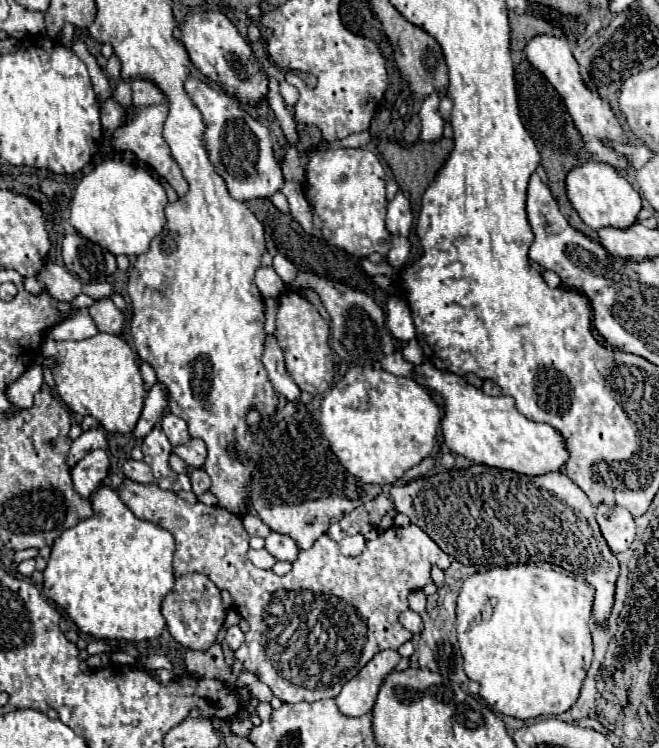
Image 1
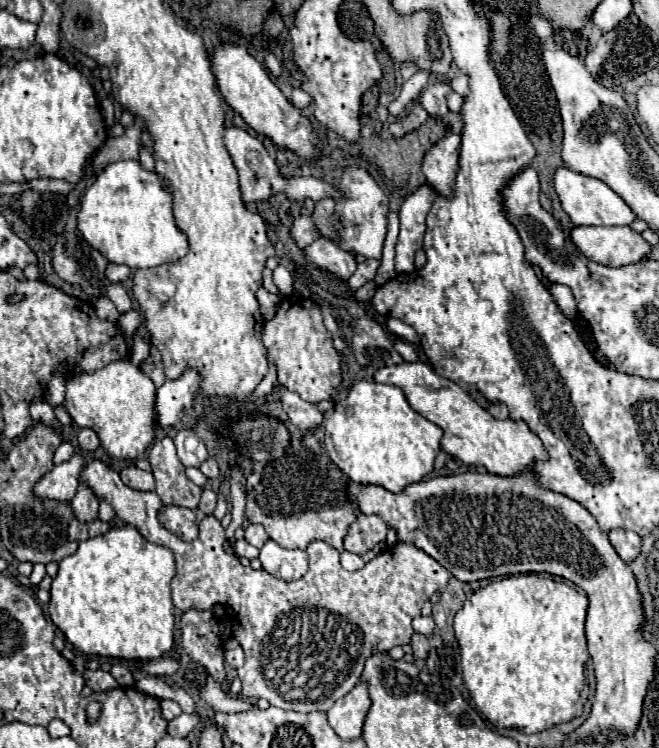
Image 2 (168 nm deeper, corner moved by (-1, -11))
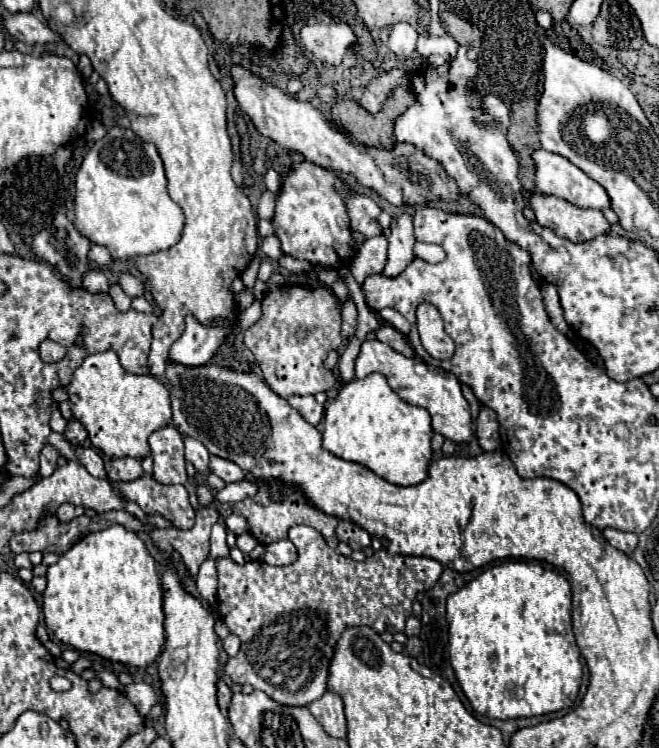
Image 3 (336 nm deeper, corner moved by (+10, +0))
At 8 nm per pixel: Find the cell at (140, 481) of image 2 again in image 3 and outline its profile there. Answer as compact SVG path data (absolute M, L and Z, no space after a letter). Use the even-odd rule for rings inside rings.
M133 457L113 458L106 462L104 467L112 481L135 481L143 475L141 461Z

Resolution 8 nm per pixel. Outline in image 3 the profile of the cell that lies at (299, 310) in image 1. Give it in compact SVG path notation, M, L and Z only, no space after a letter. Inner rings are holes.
M285 285L273 289L263 299L261 319L243 331L243 341L255 359L259 359L263 377L277 395L291 397L329 391L337 383L337 377L323 367L323 361L329 351L339 349L343 343L337 297L327 287L305 289Z

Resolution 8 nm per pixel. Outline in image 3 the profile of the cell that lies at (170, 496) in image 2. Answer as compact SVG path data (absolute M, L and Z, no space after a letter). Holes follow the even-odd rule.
M167 425L149 437L149 447L151 447L153 463L155 463L153 477L161 481L163 485L171 485L171 483L185 485L187 461L183 453L183 435L173 425Z

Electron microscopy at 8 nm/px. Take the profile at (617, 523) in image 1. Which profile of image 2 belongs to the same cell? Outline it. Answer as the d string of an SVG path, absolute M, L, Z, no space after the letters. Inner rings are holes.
M618 528L618 530L610 530L608 538L624 562L630 562L640 554L640 536L636 532Z

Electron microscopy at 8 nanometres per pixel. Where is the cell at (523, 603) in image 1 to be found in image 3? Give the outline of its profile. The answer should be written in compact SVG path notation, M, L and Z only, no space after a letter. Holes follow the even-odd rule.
M503 561L499 565L493 565L487 571L483 571L477 579L473 579L469 585L465 585L463 589L459 589L457 593L447 597L447 623L449 623L450 663L455 669L455 675L457 675L457 681L461 685L463 693L467 695L471 707L477 713L493 717L493 719L537 717L537 715L567 709L575 703L579 685L581 685L581 677L583 677L583 667L579 661L579 647L575 643L575 635L573 635L573 627L571 627L571 587L569 587L569 581L563 575L559 575L557 571L543 569L541 565L537 565L533 561Z

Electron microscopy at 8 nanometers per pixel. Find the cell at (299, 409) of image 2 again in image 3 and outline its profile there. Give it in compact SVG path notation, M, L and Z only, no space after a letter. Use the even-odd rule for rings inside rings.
M293 395L287 401L289 401L289 405L293 409L297 409L305 417L307 423L311 423L311 425L319 425L321 423L321 419L323 419L323 405L319 405L313 395L305 395L305 397Z

